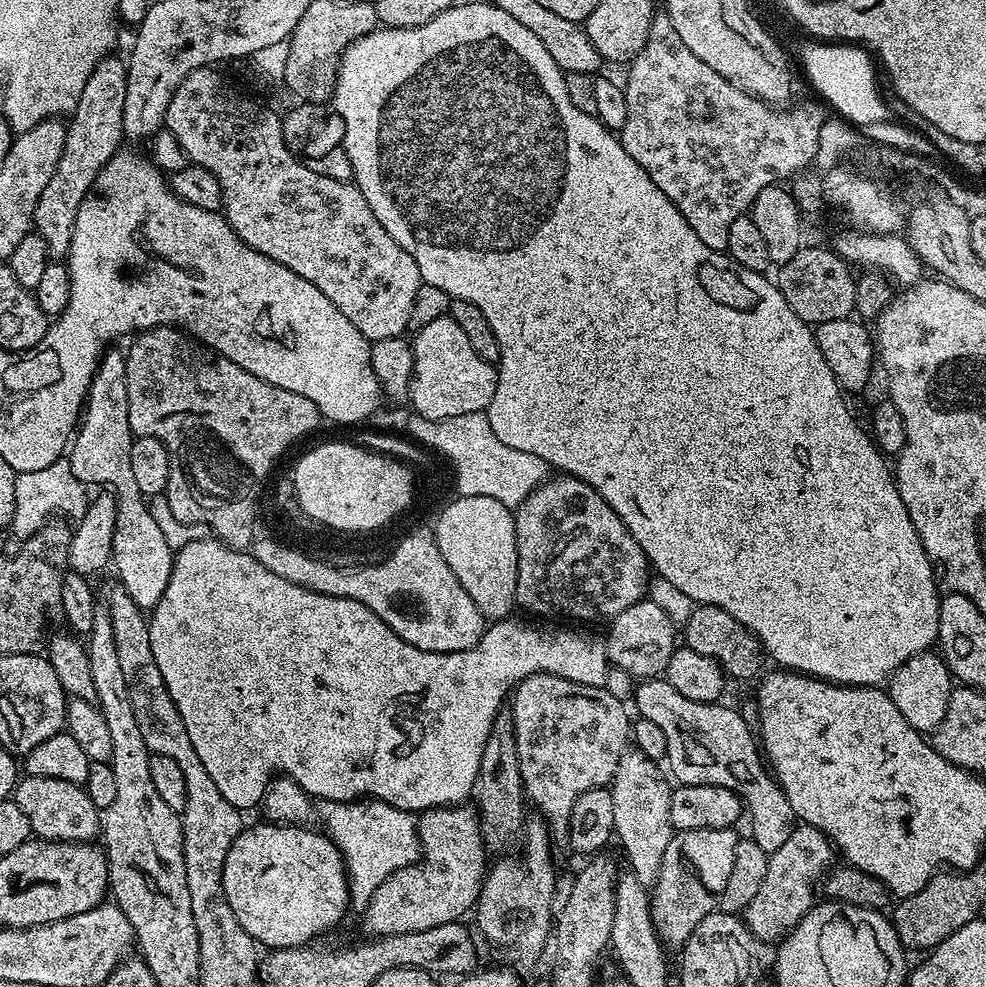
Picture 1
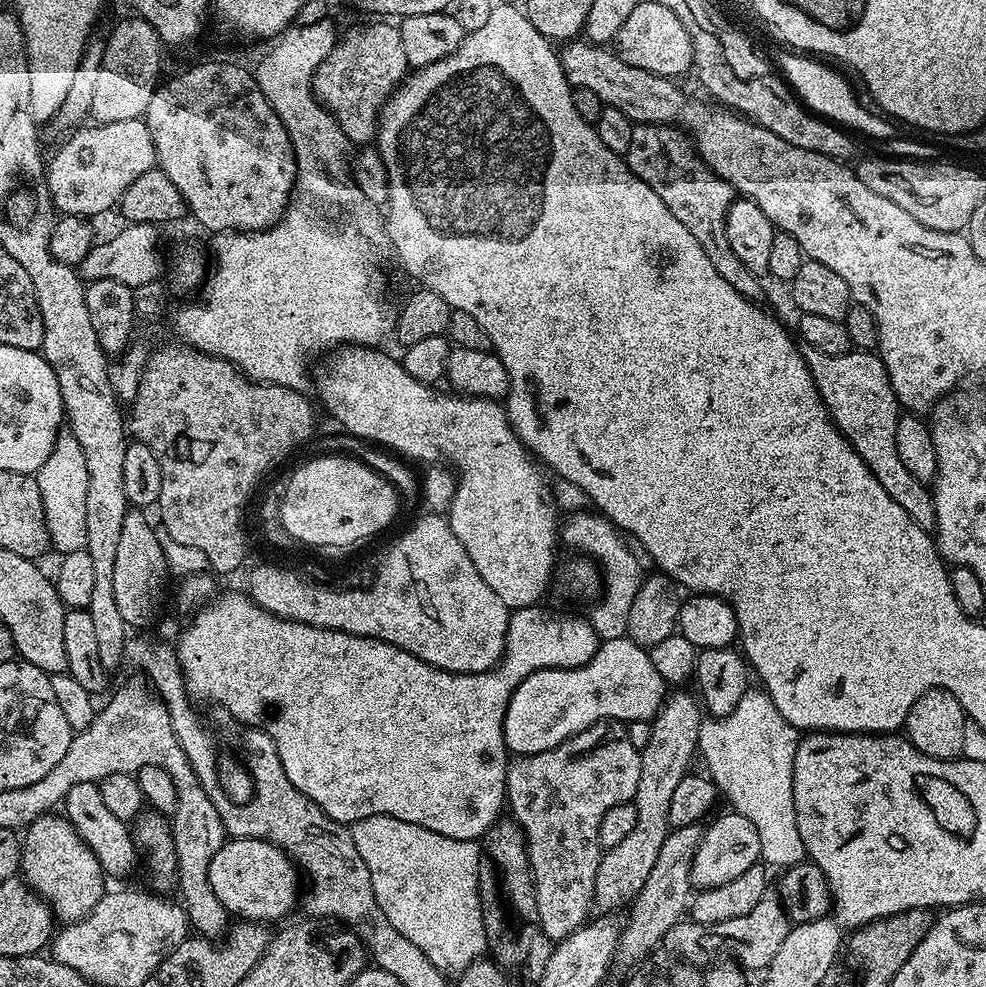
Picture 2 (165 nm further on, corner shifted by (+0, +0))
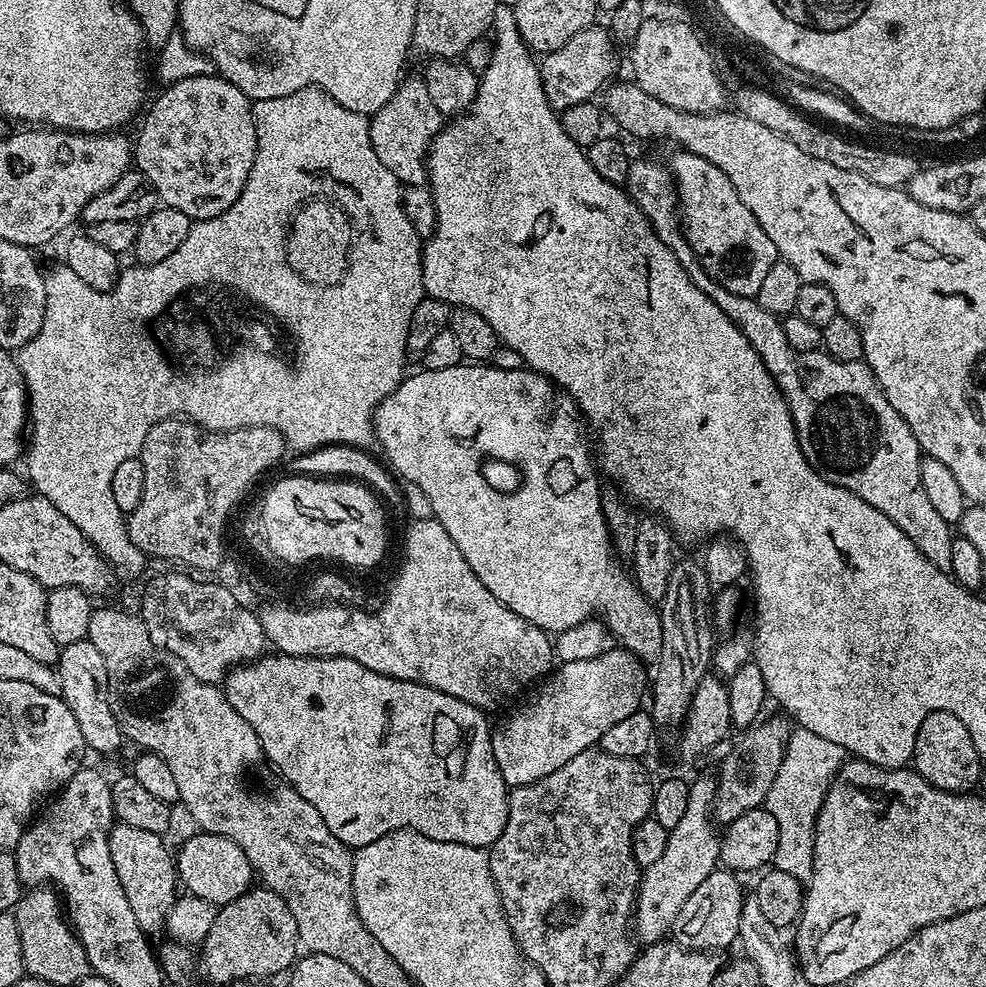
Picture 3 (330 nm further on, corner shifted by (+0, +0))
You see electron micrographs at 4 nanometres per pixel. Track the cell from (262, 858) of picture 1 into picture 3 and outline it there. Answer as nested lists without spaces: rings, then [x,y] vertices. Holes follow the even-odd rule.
[[[197,831],[195,835],[174,856],[176,874],[179,883],[188,887],[185,888],[187,895],[206,898],[206,902],[217,906],[242,898],[242,894],[246,894],[254,884],[254,873],[246,854],[242,854],[242,846],[238,846],[238,842],[230,842],[230,838],[222,834]]]

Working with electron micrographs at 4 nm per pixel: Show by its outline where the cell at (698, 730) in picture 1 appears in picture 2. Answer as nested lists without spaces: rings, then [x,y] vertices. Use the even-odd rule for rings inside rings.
[[[627,635],[605,640],[596,649],[594,658],[576,668],[543,668],[530,674],[515,688],[507,712],[504,715],[503,736],[509,753],[519,756],[544,753],[576,733],[588,729],[600,720],[651,721],[664,703],[668,693],[668,684],[664,680],[649,656],[649,649],[635,644]]]

